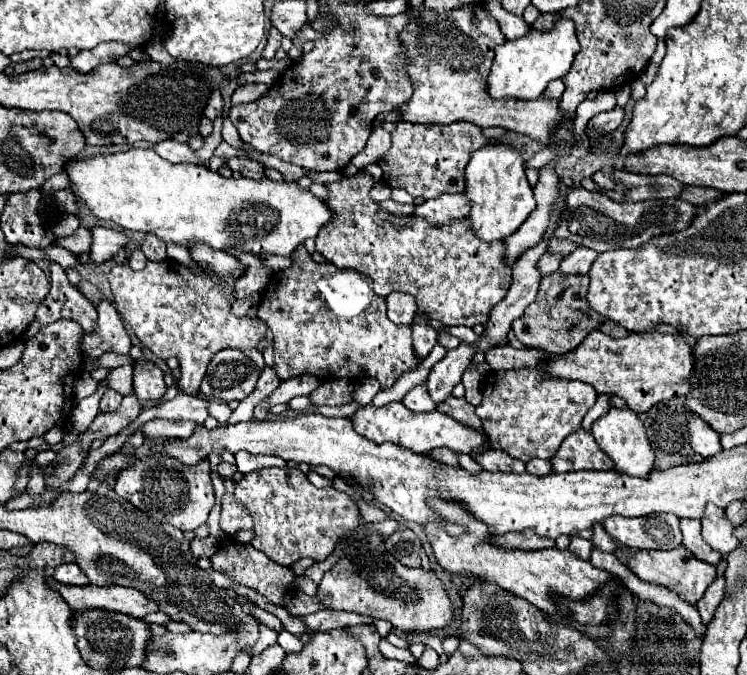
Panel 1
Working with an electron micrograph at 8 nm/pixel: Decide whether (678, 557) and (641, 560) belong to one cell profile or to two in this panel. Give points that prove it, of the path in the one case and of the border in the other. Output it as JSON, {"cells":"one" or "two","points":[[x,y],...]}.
{"cells":"one","points":[[649,563]]}

